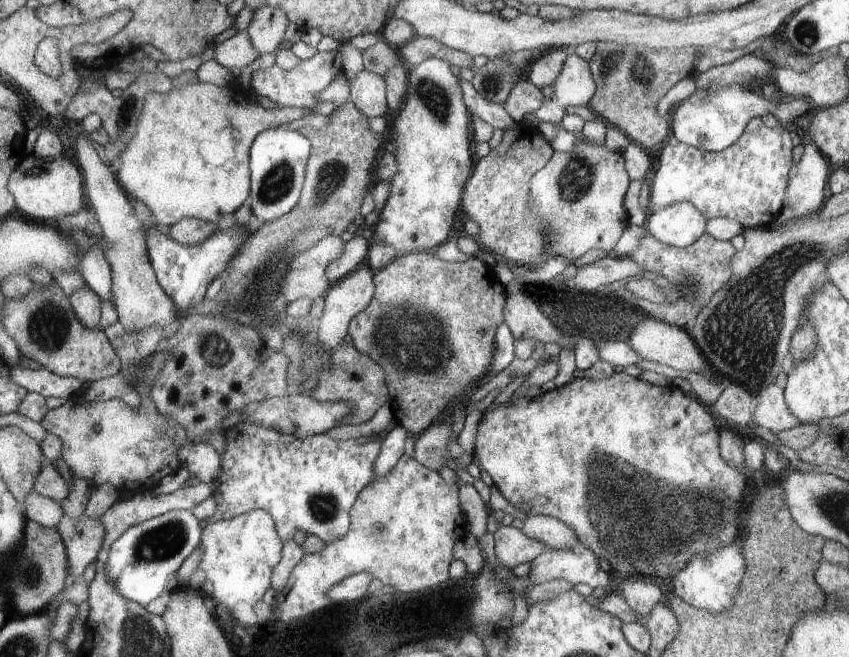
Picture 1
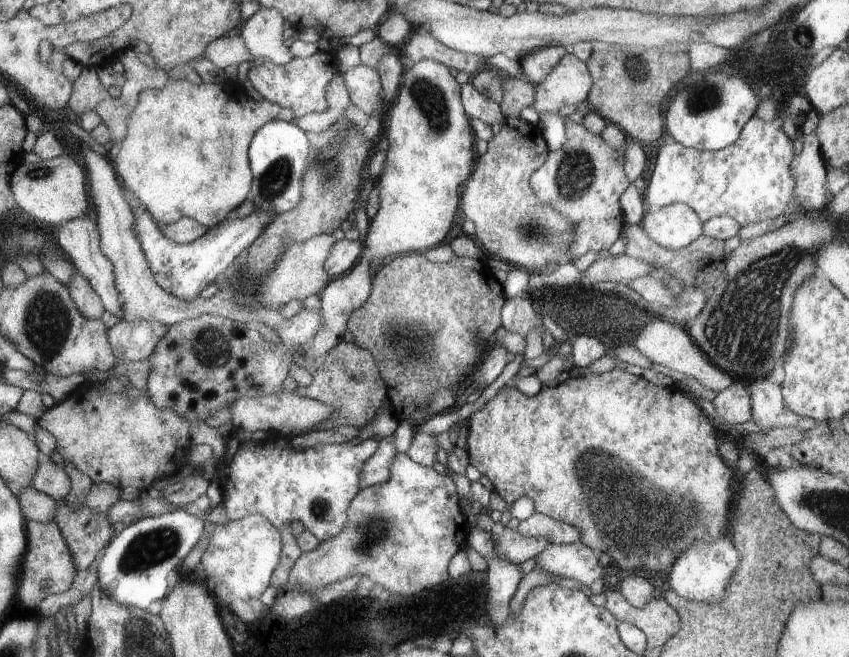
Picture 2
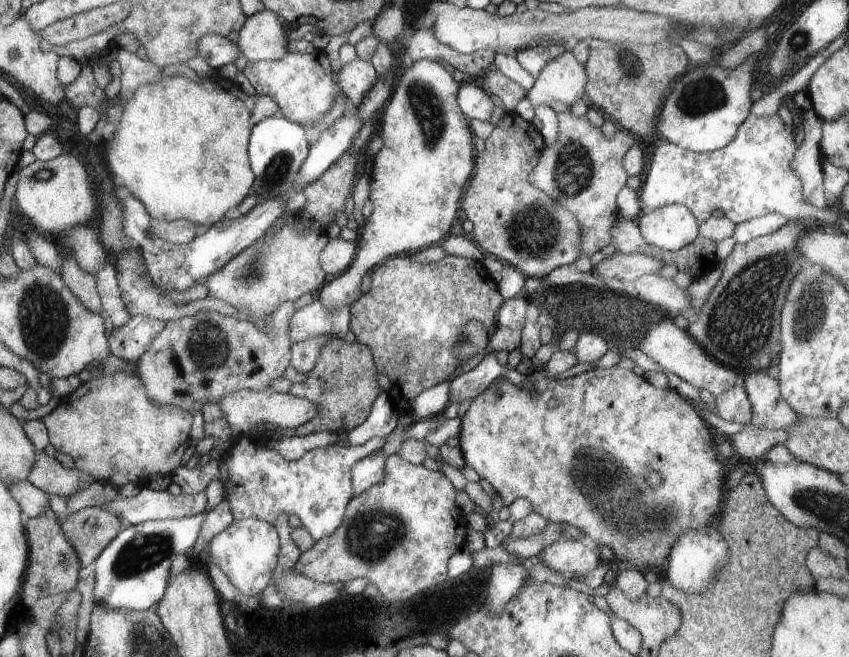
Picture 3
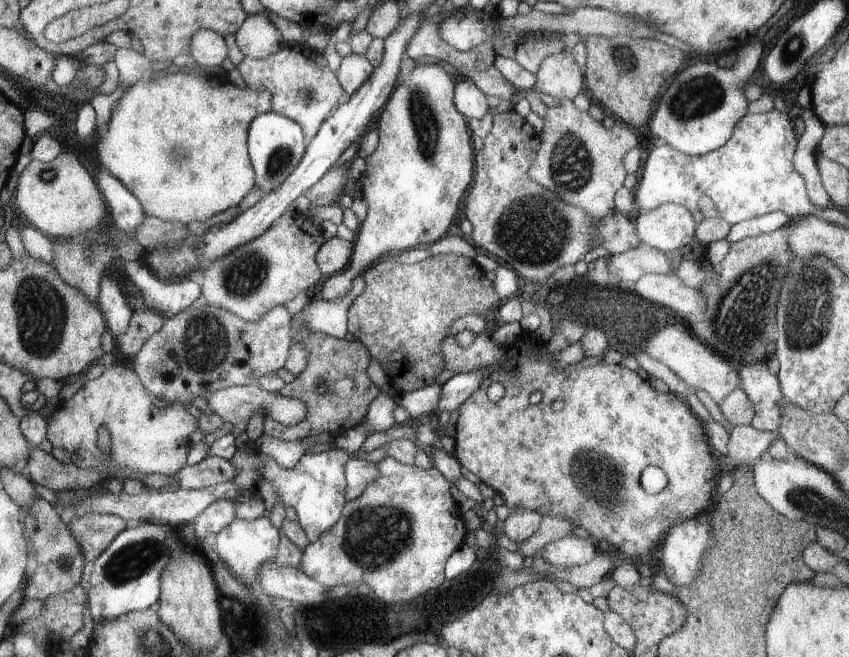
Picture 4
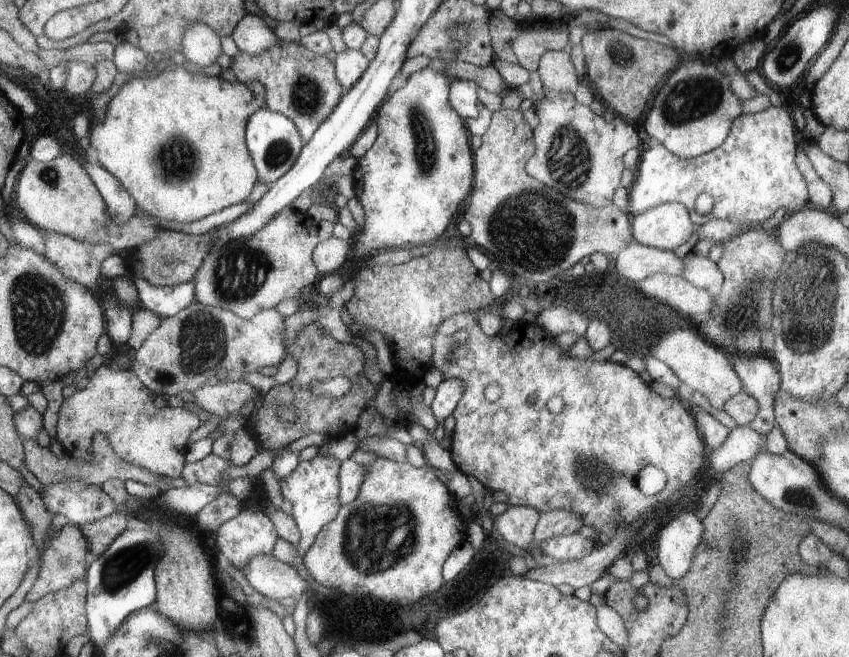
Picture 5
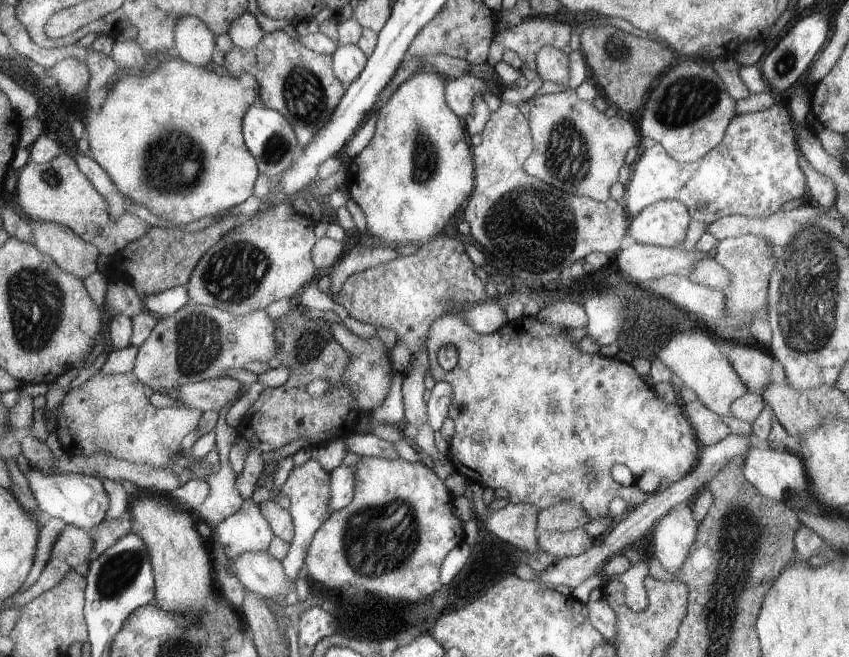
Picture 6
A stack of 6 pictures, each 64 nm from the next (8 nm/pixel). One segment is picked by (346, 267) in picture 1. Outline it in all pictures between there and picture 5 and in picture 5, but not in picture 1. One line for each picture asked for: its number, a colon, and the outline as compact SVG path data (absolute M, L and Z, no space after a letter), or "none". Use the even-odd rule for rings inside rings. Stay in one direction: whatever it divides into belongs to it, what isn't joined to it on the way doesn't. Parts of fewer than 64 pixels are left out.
2: M339 240L333 246L329 258L323 264L329 280L341 278L343 274L347 274L357 264L361 254L363 254L363 242L359 242L359 240L353 240L353 242L351 240Z
3: M339 236L335 240L329 240L329 244L321 252L319 262L321 262L321 268L327 274L327 278L335 278L353 264L355 254L357 254L357 244L347 242Z
4: M331 238L317 252L317 258L315 258L317 268L325 278L335 276L335 274L339 274L347 268L347 264L351 260L351 254L353 254L353 244L351 242Z
5: M329 238L313 248L313 264L319 276L333 276L345 270L349 262L349 242L339 238Z

